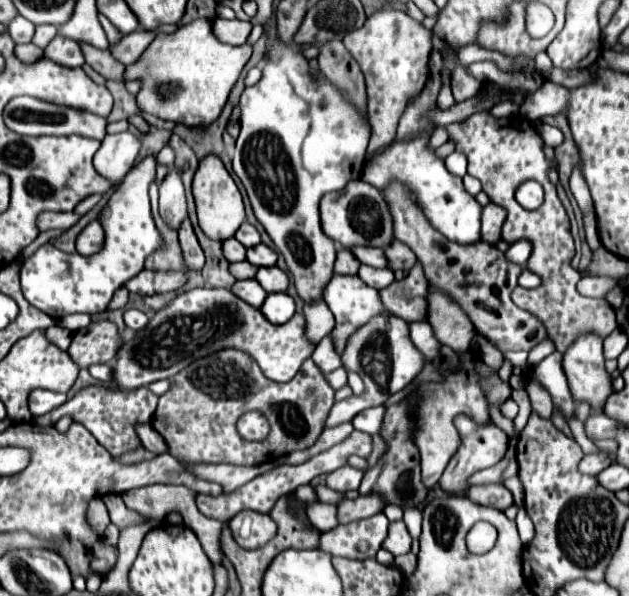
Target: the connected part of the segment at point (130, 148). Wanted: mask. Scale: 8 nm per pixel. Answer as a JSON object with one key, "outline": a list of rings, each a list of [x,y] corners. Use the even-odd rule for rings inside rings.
{"outline":[[[131,131],[107,135],[101,141],[101,149],[93,157],[97,173],[107,177],[113,185],[119,185],[123,177],[135,167],[141,151],[141,139]]]}

